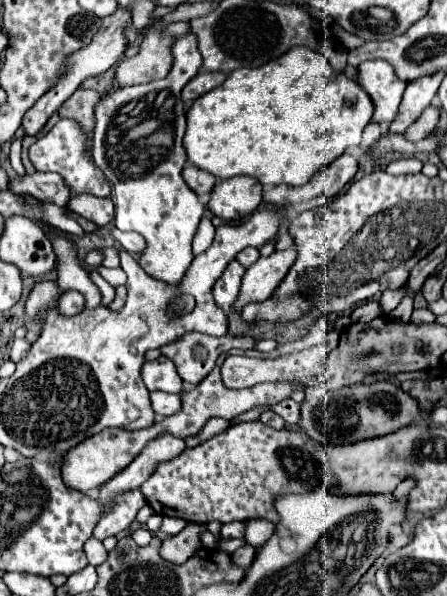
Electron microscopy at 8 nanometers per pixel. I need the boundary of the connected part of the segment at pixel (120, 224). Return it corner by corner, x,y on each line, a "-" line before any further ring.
193,33
173,43
173,57
173,69
165,79
121,87
101,97
95,107
91,157
107,181
113,183
115,227
145,237
147,247
139,259
141,269
153,279
179,285
181,275
187,273
193,261
191,241
203,215
203,203
181,177
187,161
183,149
185,111
181,89
201,67
201,53

